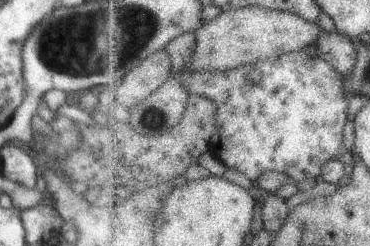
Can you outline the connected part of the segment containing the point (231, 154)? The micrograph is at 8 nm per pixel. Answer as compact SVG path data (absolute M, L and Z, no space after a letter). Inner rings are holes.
M186 33L170 43L168 50L173 59L172 77L180 79L190 95L207 97L218 105L217 130L212 137L210 152L226 168L238 169L256 183L268 171L286 173L295 184L310 179L321 180L326 164L336 160L340 149L344 150L351 98L344 87L346 77L343 73L315 49L284 54L280 59L268 59L228 71L192 71L188 65L192 63L196 49L197 33Z

